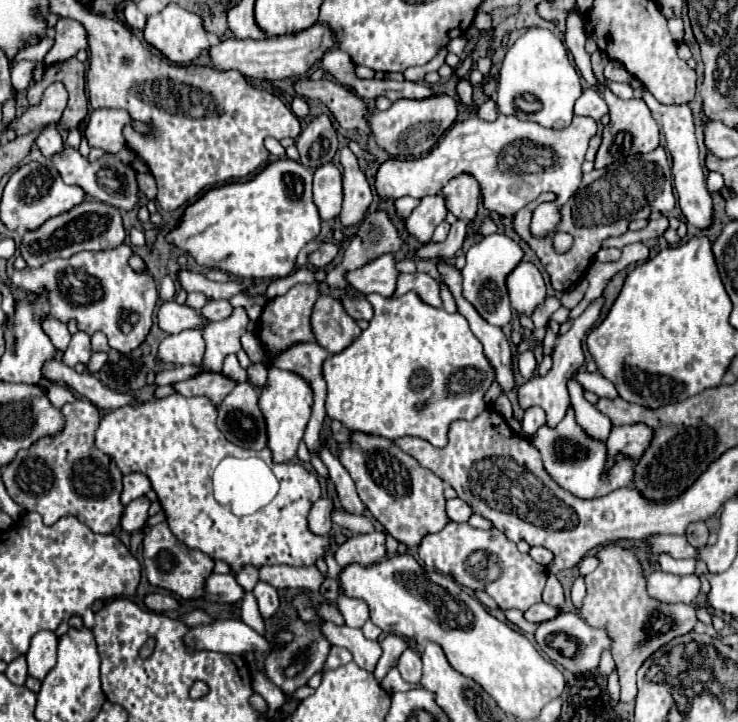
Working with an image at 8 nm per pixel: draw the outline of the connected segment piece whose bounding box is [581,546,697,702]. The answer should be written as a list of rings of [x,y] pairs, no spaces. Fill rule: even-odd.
[[[609,546],[609,548],[601,548],[597,556],[599,556],[597,570],[585,576],[587,596],[581,608],[581,616],[591,626],[605,626],[609,630],[609,636],[613,640],[611,654],[617,664],[617,674],[621,684],[621,702],[633,702],[637,696],[635,674],[639,666],[657,648],[661,648],[675,636],[687,634],[693,628],[697,616],[695,610],[687,604],[661,604],[649,598],[645,590],[643,570],[637,558],[633,556],[633,552],[619,546]]]

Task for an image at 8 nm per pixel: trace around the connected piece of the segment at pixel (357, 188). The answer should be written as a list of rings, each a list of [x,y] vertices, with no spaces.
[[[347,146],[341,148],[339,154],[341,154],[341,164],[345,168],[343,172],[345,200],[343,200],[343,210],[341,210],[339,220],[345,228],[351,228],[351,226],[357,226],[365,218],[373,194],[365,180],[365,174],[357,168],[357,156]]]

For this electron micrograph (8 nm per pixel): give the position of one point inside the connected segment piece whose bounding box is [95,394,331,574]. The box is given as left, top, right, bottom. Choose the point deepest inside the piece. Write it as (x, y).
(174, 441)

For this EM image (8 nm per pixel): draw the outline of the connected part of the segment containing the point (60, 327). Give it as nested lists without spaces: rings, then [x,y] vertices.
[[[47,316],[47,320],[41,320],[41,324],[43,324],[43,330],[47,332],[47,336],[51,338],[53,346],[57,350],[65,350],[67,344],[69,344],[69,340],[71,340],[71,334],[67,330],[67,324],[55,320],[53,316]]]

